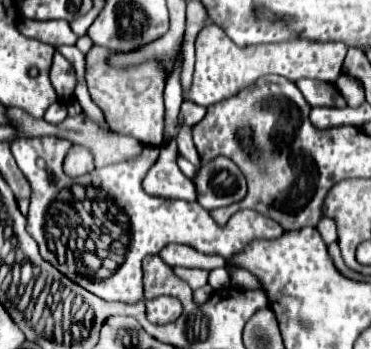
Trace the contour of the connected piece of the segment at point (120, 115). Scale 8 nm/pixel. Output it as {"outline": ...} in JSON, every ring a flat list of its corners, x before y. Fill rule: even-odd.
{"outline":[[92,46,92,50,86,54,86,82,92,100,100,106,104,112,106,122,120,134,132,136,144,144,162,144,162,132,164,132,164,82,166,74,154,64,146,62,136,68,118,70,106,64,106,58,110,52,100,46]]}

